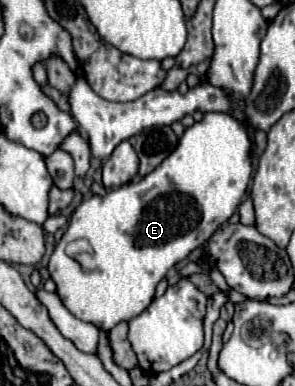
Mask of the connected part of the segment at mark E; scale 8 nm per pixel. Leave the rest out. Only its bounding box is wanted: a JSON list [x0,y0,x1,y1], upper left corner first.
[48,112,252,330]

